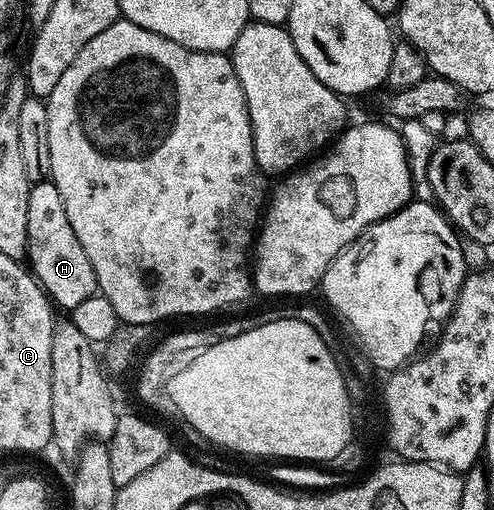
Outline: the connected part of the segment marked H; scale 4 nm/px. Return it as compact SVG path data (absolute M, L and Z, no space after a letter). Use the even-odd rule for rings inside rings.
M49 180L36 182L28 192L28 244L25 261L28 269L38 280L39 286L46 291L47 298L55 307L63 306L66 312L73 312L76 304L84 304L84 300L95 297L99 293L96 272L92 272L92 263L84 253L80 240L76 240L76 232L72 232L72 223L68 220L68 212L64 212L64 200L56 184Z

